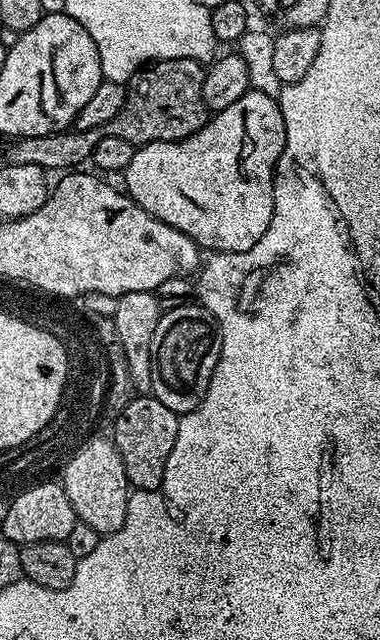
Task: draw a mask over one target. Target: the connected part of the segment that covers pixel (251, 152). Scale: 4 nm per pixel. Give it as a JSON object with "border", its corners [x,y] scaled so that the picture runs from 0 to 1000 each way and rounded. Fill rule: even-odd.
{"border":[[[655,139],[621,156],[621,163],[600,163],[600,169],[571,173],[526,206],[471,222],[395,222],[361,230],[347,256],[337,256],[326,267],[326,297],[350,316],[379,325],[379,331],[484,363],[484,369],[521,380],[534,392],[579,397],[653,394],[653,388],[705,363],[716,344],[721,270],[732,267],[750,217],[747,181],[729,152]]]}

